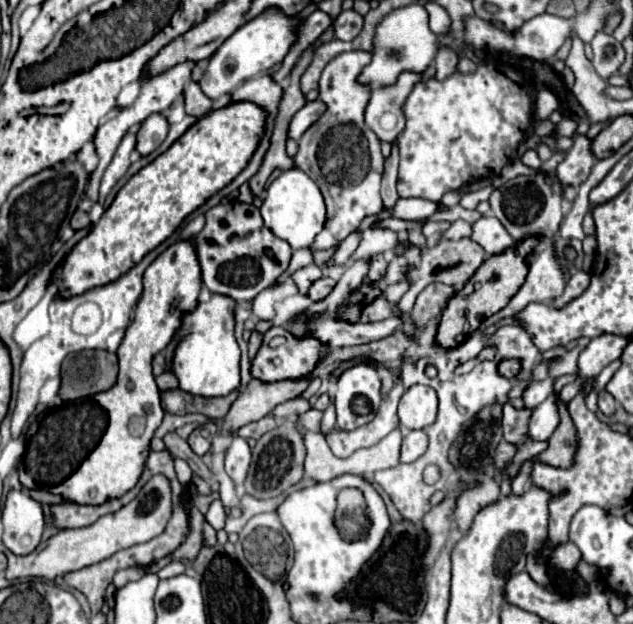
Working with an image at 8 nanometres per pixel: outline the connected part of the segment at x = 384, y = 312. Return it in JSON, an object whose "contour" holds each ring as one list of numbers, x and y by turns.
{"contour":[[380,296,380,298,376,298,372,304,368,304,362,310,362,318,360,320,362,322,378,322,378,320,384,320,388,316,392,316,392,306,384,296]]}

